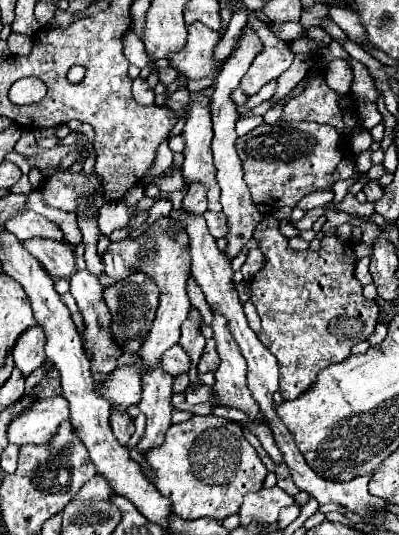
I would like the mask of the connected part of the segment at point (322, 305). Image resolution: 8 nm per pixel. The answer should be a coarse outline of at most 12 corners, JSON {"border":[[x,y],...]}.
{"border":[[278,220],[254,230],[258,338],[278,358],[282,398],[350,356],[378,306],[352,244],[326,234],[296,252]]}

